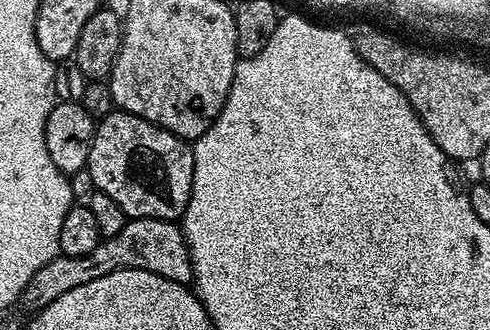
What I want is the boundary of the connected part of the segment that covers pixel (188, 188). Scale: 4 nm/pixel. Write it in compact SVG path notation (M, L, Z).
M115 109L96 124L87 164L92 186L107 193L129 219L180 220L193 196L193 148L138 115Z

